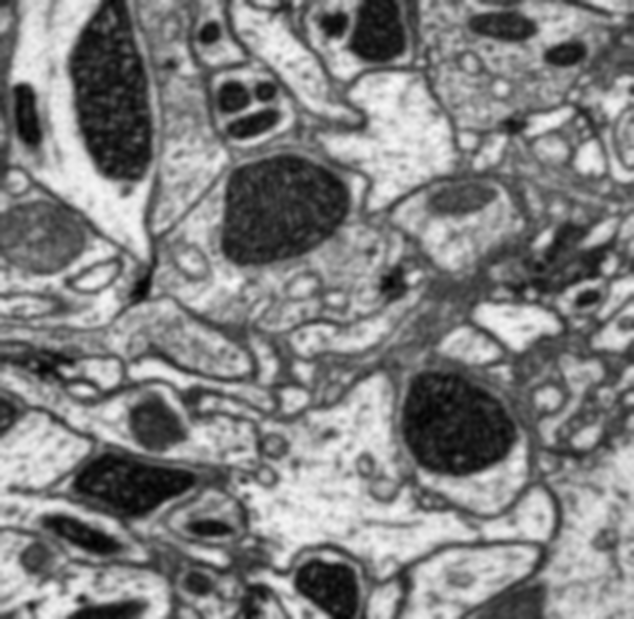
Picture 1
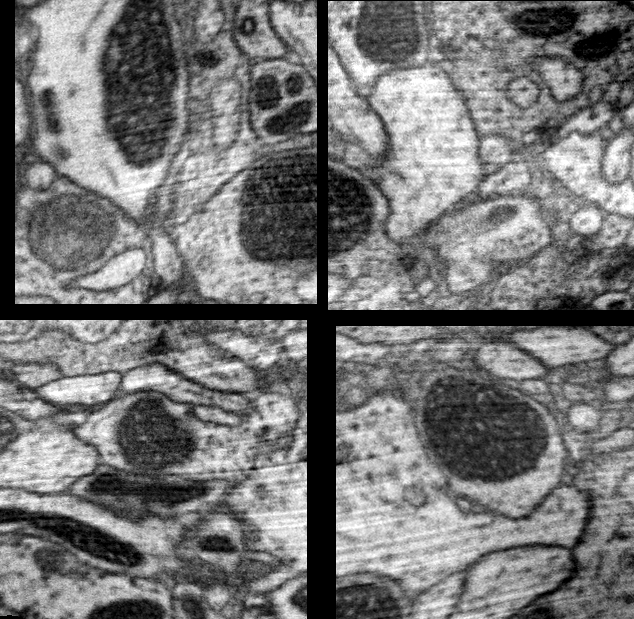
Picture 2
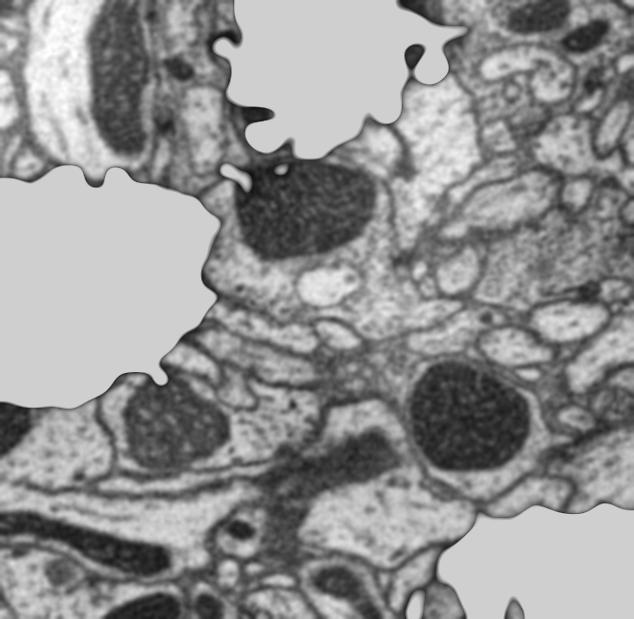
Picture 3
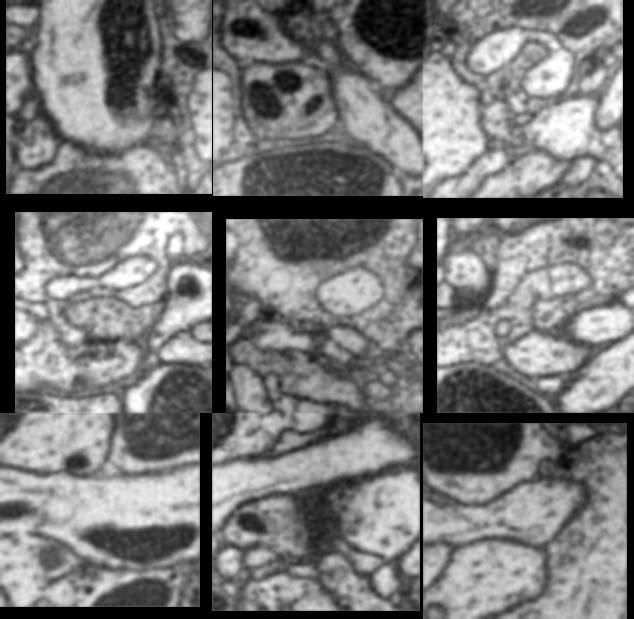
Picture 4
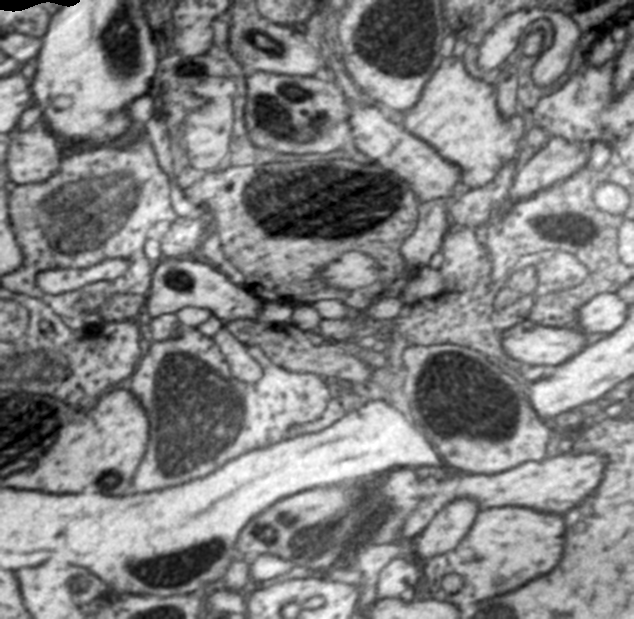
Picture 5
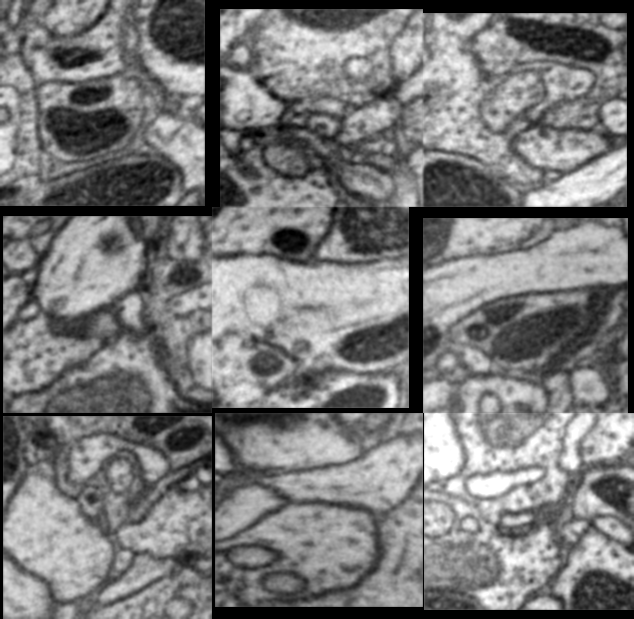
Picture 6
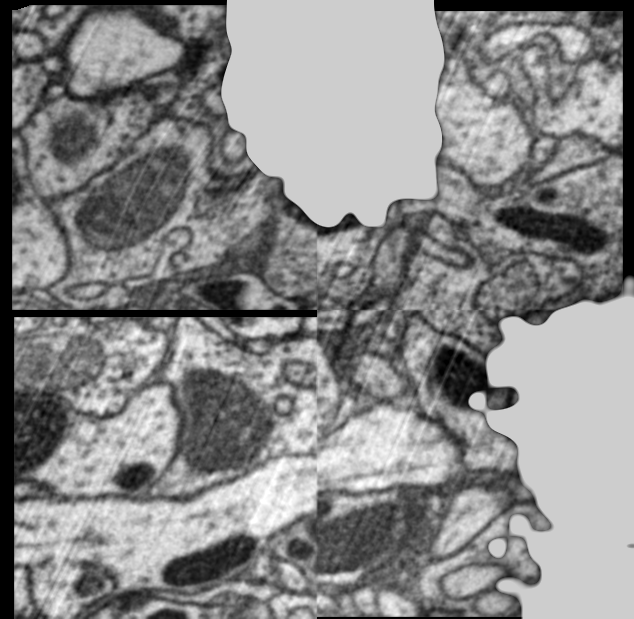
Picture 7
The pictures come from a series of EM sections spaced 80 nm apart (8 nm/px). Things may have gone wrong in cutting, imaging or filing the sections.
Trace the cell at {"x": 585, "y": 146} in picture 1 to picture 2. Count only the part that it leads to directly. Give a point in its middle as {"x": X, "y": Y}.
{"x": 619, "y": 159}

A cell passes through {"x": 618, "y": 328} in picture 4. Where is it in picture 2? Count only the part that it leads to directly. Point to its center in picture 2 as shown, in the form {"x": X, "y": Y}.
{"x": 559, "y": 345}

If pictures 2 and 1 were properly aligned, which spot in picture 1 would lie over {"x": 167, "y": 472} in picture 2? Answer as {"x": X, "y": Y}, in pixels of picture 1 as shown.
{"x": 178, "y": 459}

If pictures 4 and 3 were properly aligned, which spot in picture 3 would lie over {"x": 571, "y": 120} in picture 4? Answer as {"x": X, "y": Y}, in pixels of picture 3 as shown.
{"x": 582, "y": 129}

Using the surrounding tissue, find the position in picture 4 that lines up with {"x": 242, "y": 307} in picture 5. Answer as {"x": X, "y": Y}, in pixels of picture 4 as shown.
{"x": 261, "y": 330}

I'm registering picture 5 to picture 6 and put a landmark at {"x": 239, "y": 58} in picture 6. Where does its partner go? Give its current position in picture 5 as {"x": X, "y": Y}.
{"x": 219, "y": 257}

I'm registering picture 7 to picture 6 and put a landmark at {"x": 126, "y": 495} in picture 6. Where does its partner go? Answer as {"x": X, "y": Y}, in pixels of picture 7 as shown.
{"x": 537, "y": 86}

